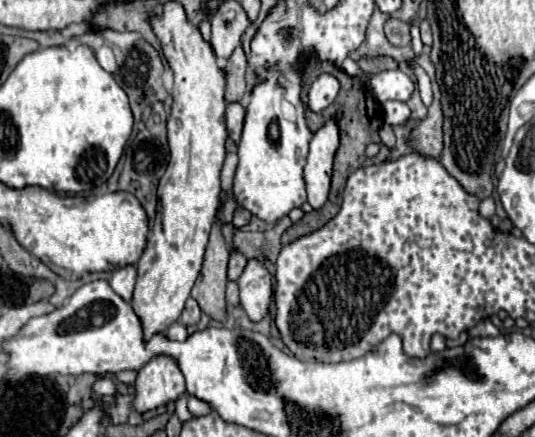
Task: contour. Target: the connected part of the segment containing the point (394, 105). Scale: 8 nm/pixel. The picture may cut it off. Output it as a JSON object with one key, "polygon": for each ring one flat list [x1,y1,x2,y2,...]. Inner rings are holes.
{"polygon":[[384,102,384,122,386,124,406,124,410,118,410,108,404,102]]}

